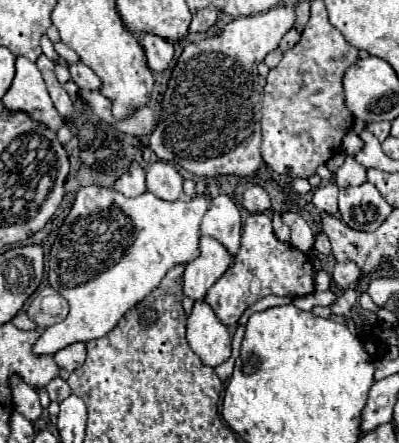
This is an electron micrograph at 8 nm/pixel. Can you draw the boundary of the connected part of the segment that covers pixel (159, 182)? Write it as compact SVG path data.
M157 161L147 171L147 189L165 201L177 201L183 191L183 177L173 163Z

